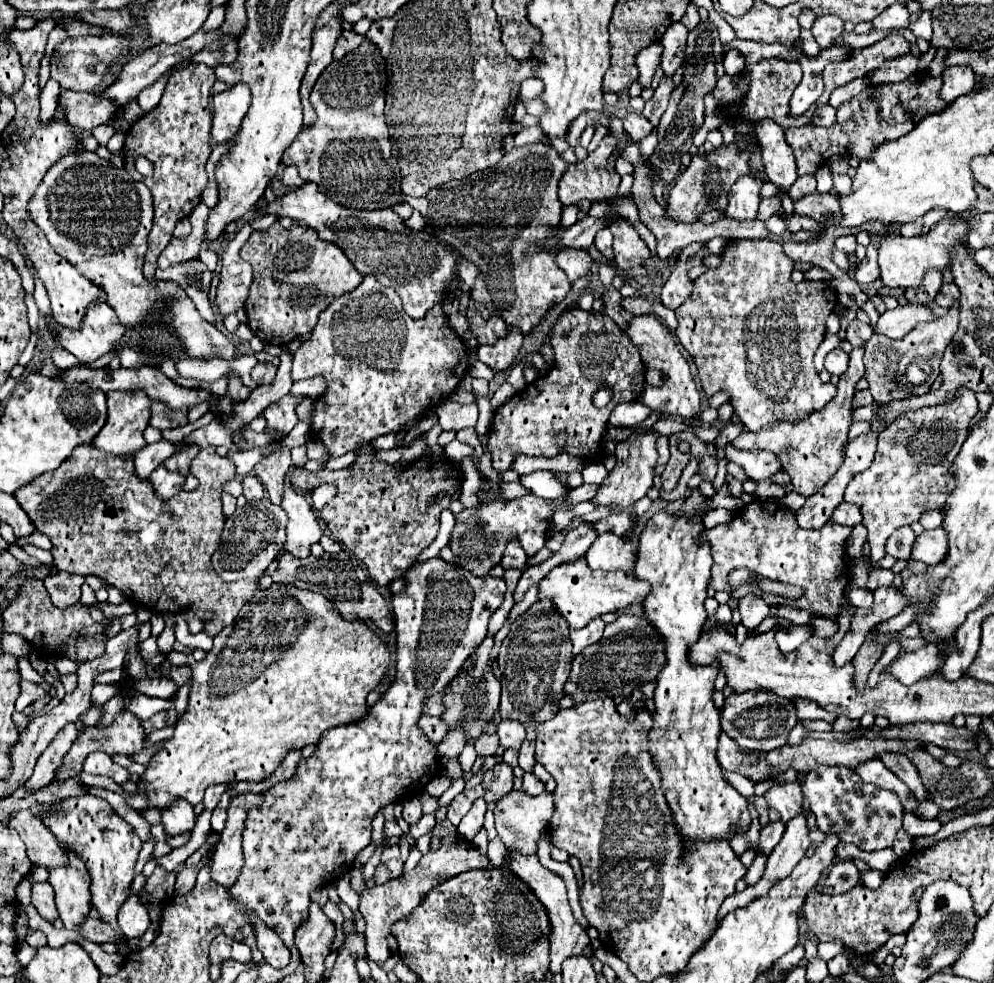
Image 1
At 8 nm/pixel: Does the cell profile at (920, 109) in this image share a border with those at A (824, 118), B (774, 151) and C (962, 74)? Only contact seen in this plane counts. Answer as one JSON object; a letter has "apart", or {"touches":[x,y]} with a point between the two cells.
{"A":{"touches":[835,118]},"B":{"touches":[793,152]},"C":{"touches":[939,91]}}

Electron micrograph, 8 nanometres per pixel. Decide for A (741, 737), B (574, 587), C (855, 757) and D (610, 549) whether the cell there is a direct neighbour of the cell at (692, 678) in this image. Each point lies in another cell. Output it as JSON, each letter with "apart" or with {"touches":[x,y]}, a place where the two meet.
{"A":{"touches":[719,722]},"B":{"touches":[643,581]},"C":{"touches":[715,753]},"D":{"touches":[634,563]}}

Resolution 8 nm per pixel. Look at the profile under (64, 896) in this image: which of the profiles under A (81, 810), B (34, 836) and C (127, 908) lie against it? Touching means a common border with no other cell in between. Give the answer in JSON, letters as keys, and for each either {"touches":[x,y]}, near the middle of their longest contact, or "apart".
{"A":{"touches":[87,871]},"B":{"touches":[62,865]},"C":"apart"}

